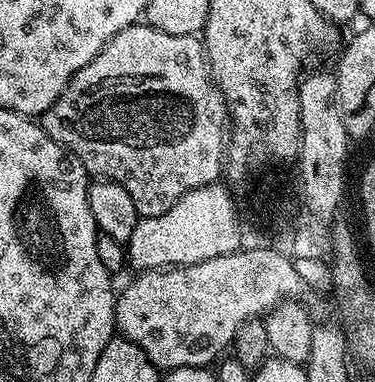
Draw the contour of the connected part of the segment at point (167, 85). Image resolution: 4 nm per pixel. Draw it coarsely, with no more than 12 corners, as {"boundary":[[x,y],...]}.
{"boundary":[[131,23],[38,122],[158,217],[224,169],[203,42]]}

